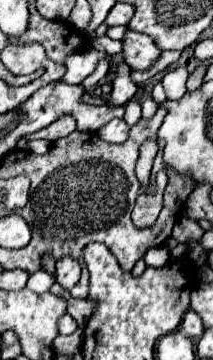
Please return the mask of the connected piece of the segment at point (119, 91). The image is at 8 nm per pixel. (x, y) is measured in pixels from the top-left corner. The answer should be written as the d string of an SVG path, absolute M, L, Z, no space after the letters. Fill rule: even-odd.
M120 61L114 67L114 73L116 73L116 79L114 79L114 87L112 87L112 93L110 93L108 107L120 107L136 95L136 85L130 79L130 67L124 61Z

